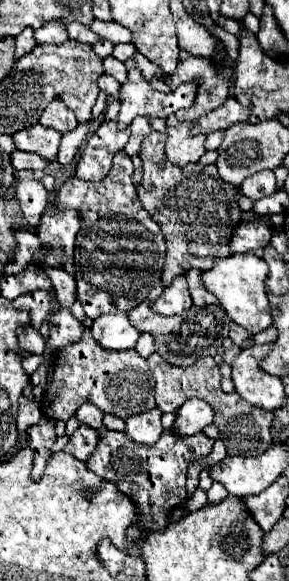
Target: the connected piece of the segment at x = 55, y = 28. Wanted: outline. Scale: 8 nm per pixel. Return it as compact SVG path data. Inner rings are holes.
M47 22L43 28L35 30L37 44L63 44L69 40L67 26L63 22Z

